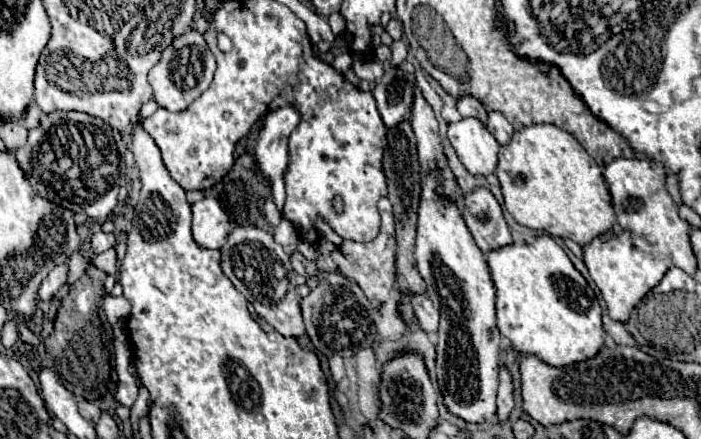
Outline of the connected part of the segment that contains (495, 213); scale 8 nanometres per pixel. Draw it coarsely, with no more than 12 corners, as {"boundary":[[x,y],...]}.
{"boundary":[[480,187],[460,211],[482,253],[512,243],[502,207]]}

